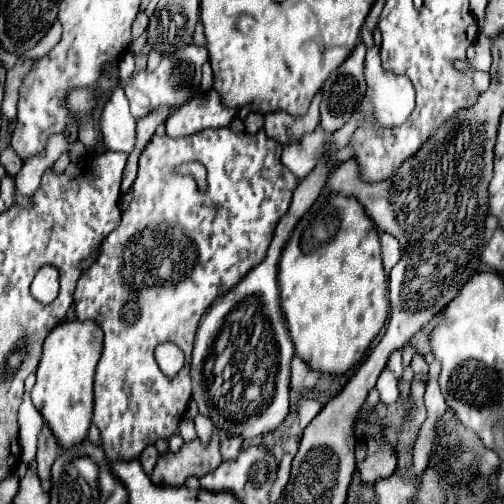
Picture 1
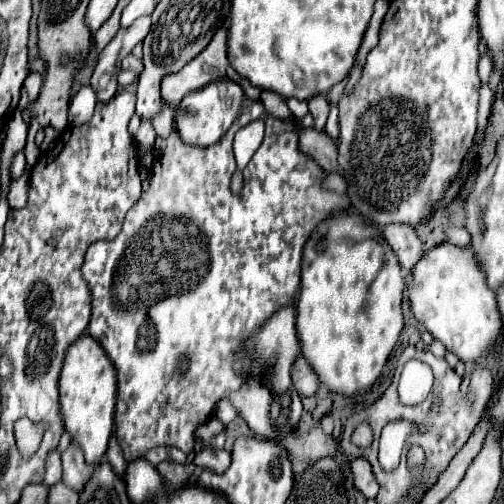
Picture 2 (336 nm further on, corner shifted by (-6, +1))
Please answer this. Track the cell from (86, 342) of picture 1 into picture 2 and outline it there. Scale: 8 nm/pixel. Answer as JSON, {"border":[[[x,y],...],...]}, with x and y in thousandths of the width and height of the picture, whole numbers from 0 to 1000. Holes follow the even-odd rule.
{"border":[[[177,665],[157,669],[133,692],[121,752],[117,752],[117,784],[121,784],[117,796],[121,796],[121,823],[129,835],[129,855],[137,855],[149,879],[165,891],[173,919],[196,923],[212,895],[216,867],[224,859],[232,744],[204,688]]]}

